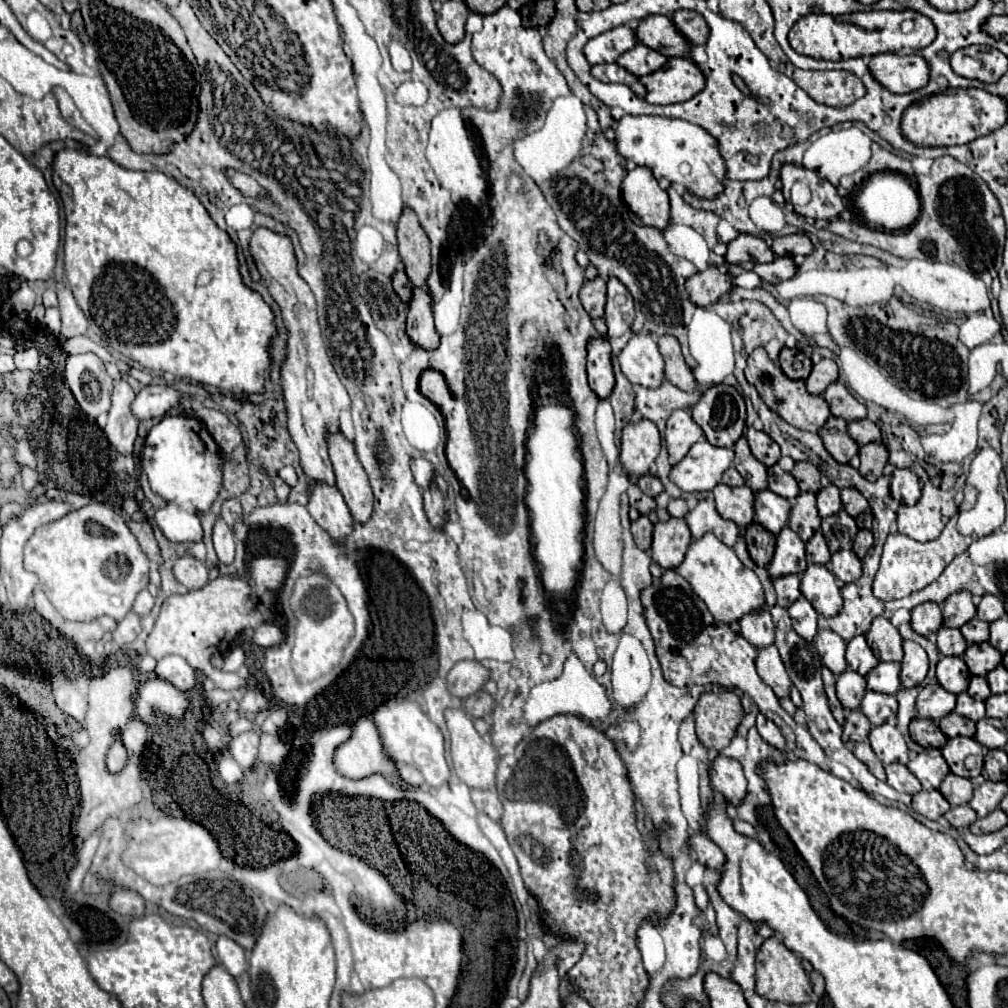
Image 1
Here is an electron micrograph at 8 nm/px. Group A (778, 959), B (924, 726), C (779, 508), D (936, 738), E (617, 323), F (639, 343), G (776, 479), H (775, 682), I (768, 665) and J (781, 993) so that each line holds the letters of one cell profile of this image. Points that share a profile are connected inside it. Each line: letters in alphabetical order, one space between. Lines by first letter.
A J
B D
C
E
F
G
H I

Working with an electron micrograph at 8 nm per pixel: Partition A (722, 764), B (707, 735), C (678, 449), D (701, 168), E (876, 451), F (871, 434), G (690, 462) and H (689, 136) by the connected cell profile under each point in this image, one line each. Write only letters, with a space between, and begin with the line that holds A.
A
B
C
D H
E
F
G

